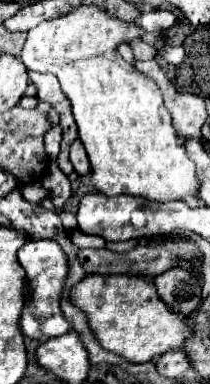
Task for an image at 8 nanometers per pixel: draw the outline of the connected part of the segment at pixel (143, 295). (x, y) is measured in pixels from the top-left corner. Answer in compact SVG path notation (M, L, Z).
M87 274L81 282L77 282L69 290L71 302L83 310L87 316L89 328L95 336L95 340L101 344L103 350L113 352L121 356L127 362L149 362L155 360L157 356L165 354L167 350L181 350L181 344L189 338L189 326L185 324L185 316L177 314L167 308L167 304L161 304L157 300L157 292L153 288L153 282L143 276L131 276L131 274Z

